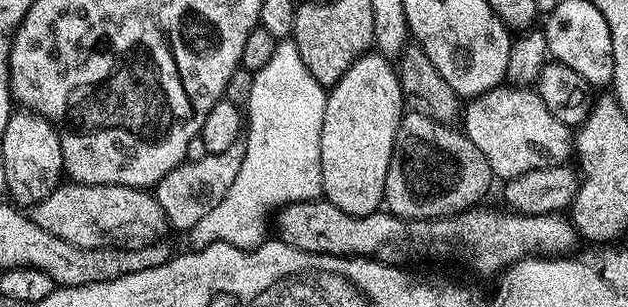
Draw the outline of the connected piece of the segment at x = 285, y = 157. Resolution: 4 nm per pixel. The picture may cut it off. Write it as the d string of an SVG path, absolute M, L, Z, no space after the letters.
M292 40L279 41L276 52L272 52L272 60L264 68L260 68L254 76L252 96L244 107L248 121L244 126L244 141L247 152L244 164L240 164L240 172L236 181L224 200L207 212L190 231L190 246L195 250L203 250L208 244L223 242L232 244L241 250L253 250L267 241L266 221L270 218L270 210L281 211L294 202L312 202L323 197L322 169L320 168L320 132L324 124L324 108L327 91L304 68L304 60L300 60L300 52Z

